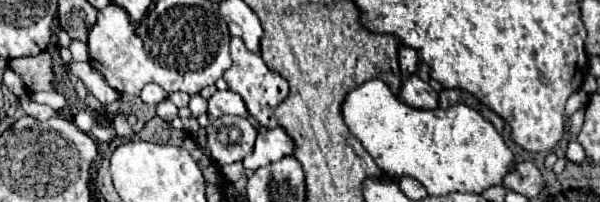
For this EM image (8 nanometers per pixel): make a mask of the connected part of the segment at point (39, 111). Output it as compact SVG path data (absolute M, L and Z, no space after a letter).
M25 94L25 96L21 96L21 98L19 98L19 102L21 102L23 112L25 112L27 116L35 118L35 120L47 120L47 118L51 118L51 116L55 116L55 114L57 114L57 112L55 112L53 108L49 108L49 106L41 106L41 104L31 102L31 100L27 98L27 94Z

